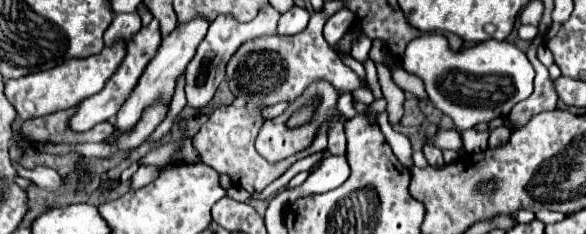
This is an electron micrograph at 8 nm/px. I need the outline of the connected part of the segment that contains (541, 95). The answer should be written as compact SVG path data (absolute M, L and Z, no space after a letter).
M540 32L536 34L536 38L530 42L530 48L526 52L530 64L534 66L536 70L536 78L534 78L534 92L522 100L520 104L516 104L512 108L512 112L506 116L506 120L512 124L512 132L516 128L522 128L532 116L540 114L540 112L546 112L546 110L556 110L556 92L554 92L554 84L552 84L552 78L548 74L548 68L538 60L536 56L536 50L538 46L542 44L542 36Z

